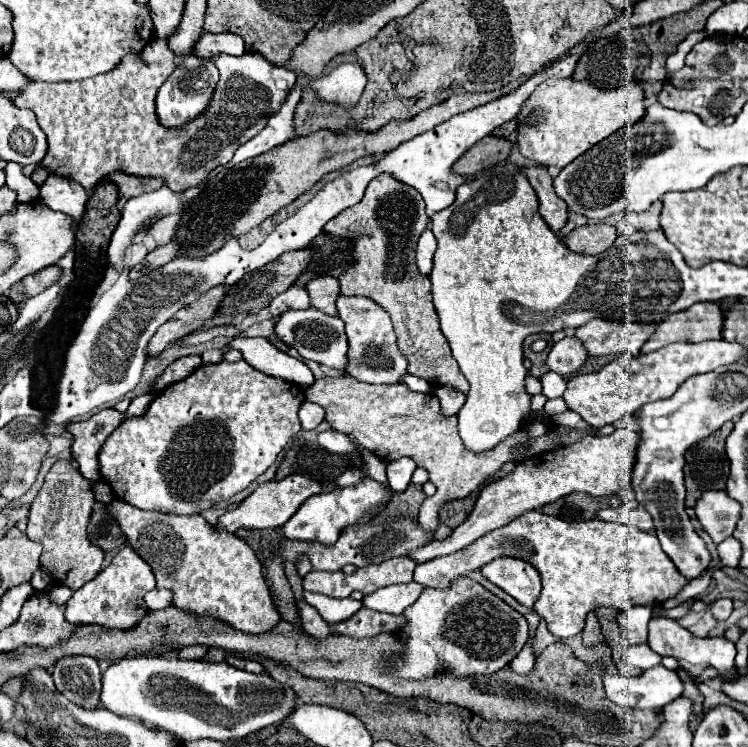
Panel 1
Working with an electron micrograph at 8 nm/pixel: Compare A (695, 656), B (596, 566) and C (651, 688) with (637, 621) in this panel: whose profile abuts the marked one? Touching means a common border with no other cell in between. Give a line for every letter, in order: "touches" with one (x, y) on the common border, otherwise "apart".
A: touches (648, 629)
B: touches (635, 606)
C: apart

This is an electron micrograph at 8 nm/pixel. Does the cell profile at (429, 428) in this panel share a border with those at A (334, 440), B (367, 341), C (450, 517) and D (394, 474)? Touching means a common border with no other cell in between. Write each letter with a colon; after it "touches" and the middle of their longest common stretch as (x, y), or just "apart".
A: touches (339, 431)
B: touches (371, 383)
C: touches (448, 501)
D: touches (404, 457)

